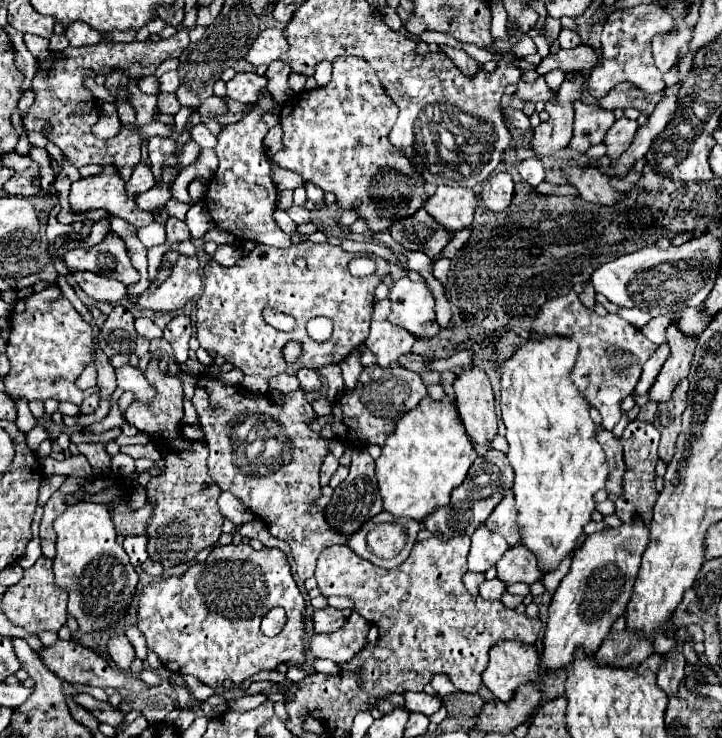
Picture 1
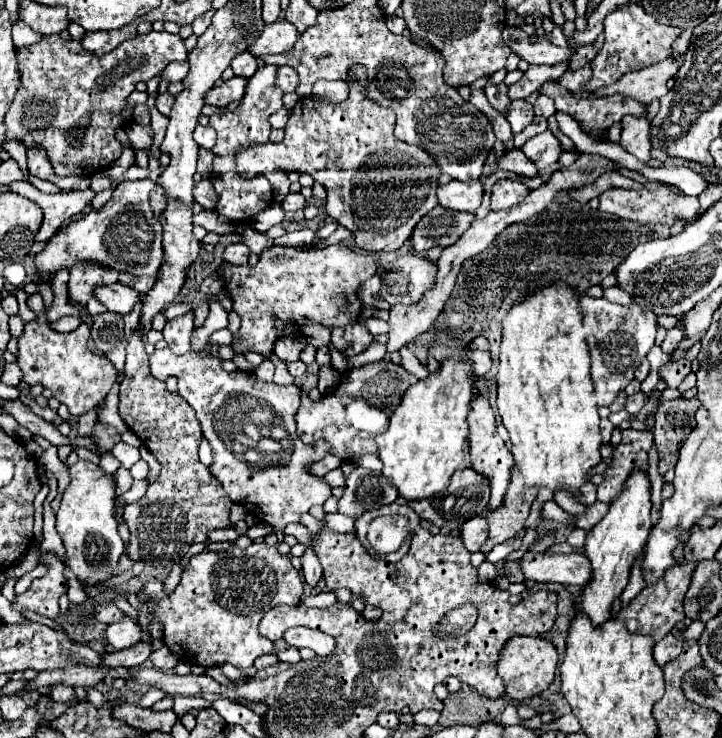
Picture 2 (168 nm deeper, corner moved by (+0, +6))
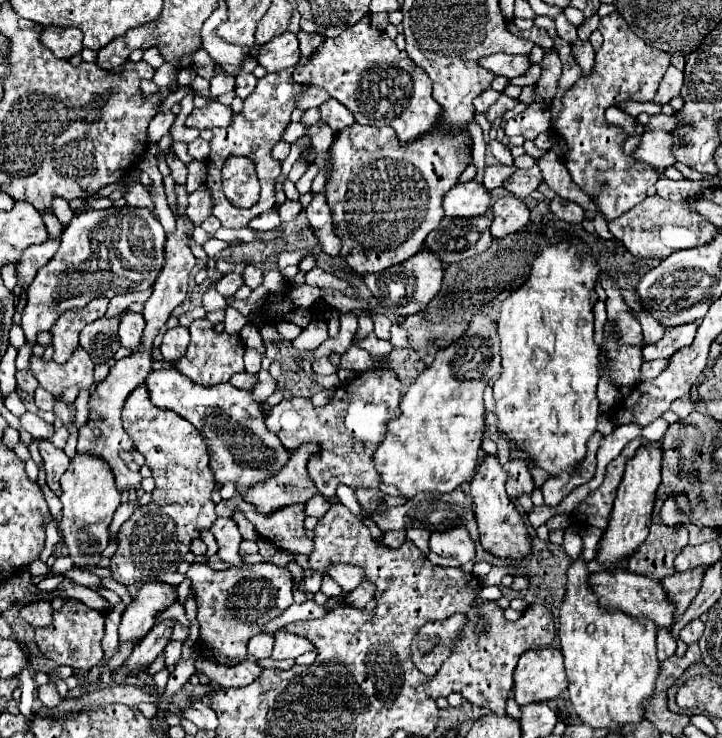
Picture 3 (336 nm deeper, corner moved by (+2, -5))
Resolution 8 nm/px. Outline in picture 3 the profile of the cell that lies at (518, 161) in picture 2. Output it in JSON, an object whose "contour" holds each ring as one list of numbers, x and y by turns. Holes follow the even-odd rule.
{"contour":[[505,165,485,167,485,173,483,173,483,185,485,185,489,191,501,187,501,183,503,183,505,179,509,179,509,175,513,173,513,169,517,169,517,167,505,167]]}

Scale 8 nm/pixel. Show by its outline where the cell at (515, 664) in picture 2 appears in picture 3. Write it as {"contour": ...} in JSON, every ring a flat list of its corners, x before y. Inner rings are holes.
{"contour":[[559,647,525,651,515,669,513,695,517,705,549,701,567,689,569,681]]}

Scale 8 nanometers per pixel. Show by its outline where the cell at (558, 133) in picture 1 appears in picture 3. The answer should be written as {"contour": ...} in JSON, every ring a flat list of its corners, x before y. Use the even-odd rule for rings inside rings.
{"contour":[[535,165,535,167,531,167,531,169,519,169,519,171,515,171,505,183,503,183,503,187,511,193,511,195,515,195,517,199,525,199,527,195,531,195,535,189,537,189,537,185,543,181,543,177,541,177,541,171,539,171,539,167]]}

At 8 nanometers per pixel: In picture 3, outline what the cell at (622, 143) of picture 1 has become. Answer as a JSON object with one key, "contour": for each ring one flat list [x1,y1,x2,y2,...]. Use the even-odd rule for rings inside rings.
{"contour":[[651,131,651,133,643,133,643,141,633,157,637,157,643,163,655,165,657,169,667,169,677,163,671,149,683,145,685,141,681,137,675,137,665,131]]}

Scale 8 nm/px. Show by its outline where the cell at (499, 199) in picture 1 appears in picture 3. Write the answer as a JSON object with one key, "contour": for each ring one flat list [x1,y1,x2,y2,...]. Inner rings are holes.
{"contour":[[513,195,497,199,493,205,493,213,495,213,495,219,491,225,491,235,495,239,503,239,509,233,523,229,529,221,527,205]]}

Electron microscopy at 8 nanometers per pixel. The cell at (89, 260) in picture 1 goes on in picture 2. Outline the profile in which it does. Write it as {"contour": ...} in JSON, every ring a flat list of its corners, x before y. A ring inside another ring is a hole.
{"contour":[[79,262,71,268,71,278,67,284,69,302,87,304,91,300,91,290,99,284,113,284,123,272,111,270,97,262]]}

